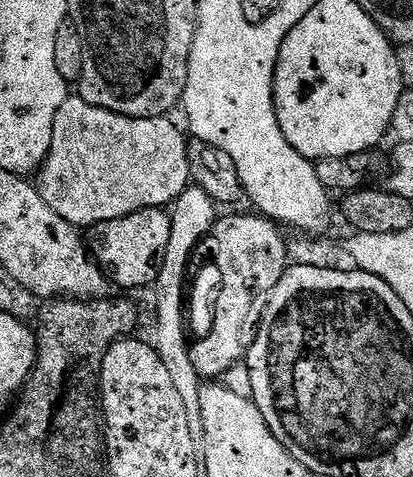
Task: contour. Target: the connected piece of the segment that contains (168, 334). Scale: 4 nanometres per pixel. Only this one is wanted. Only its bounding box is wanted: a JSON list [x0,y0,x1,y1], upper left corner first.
[153,187,217,438]

